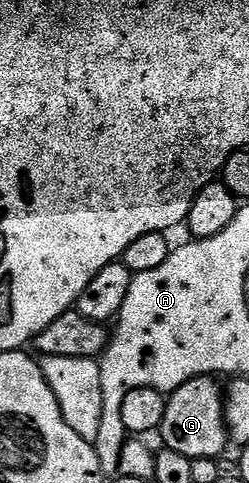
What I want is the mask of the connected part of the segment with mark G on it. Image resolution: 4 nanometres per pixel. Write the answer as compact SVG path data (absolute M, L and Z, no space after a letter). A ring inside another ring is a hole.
M213 376L193 378L187 384L183 384L168 395L165 404L165 415L161 421L159 437L162 438L164 449L183 452L188 458L216 458L222 457L227 443L227 427L225 425L225 399L223 397L223 386L220 386L218 379Z

